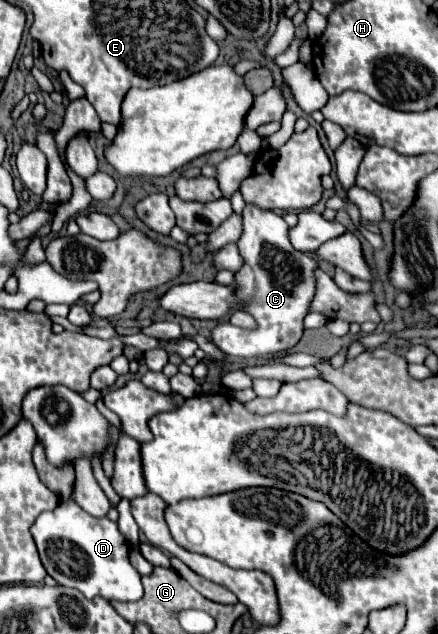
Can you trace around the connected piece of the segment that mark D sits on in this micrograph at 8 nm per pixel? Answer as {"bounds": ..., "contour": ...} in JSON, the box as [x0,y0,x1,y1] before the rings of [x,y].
{"bounds":[30,500,142,602],"contour":[[[74,500],[60,504],[50,512],[42,512],[30,528],[38,546],[46,572],[60,584],[80,590],[86,598],[102,596],[106,600],[134,602],[142,598],[142,582],[138,570],[130,564],[130,546],[118,524],[108,518],[94,518]]]}

